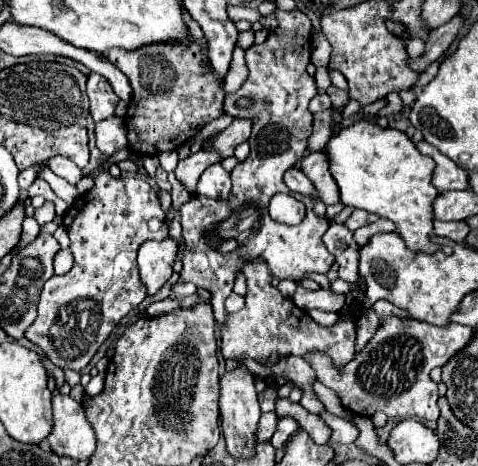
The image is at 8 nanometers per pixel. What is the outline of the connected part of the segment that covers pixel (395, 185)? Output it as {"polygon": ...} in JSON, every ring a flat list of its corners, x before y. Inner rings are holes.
{"polygon":[[358,120,338,130,324,146,324,154,330,174,340,188,340,202,344,206,362,208,392,220,406,248,412,252,436,250,428,240,432,234,432,202,438,196,438,190,430,182,434,162,430,156,420,154,404,132]]}

